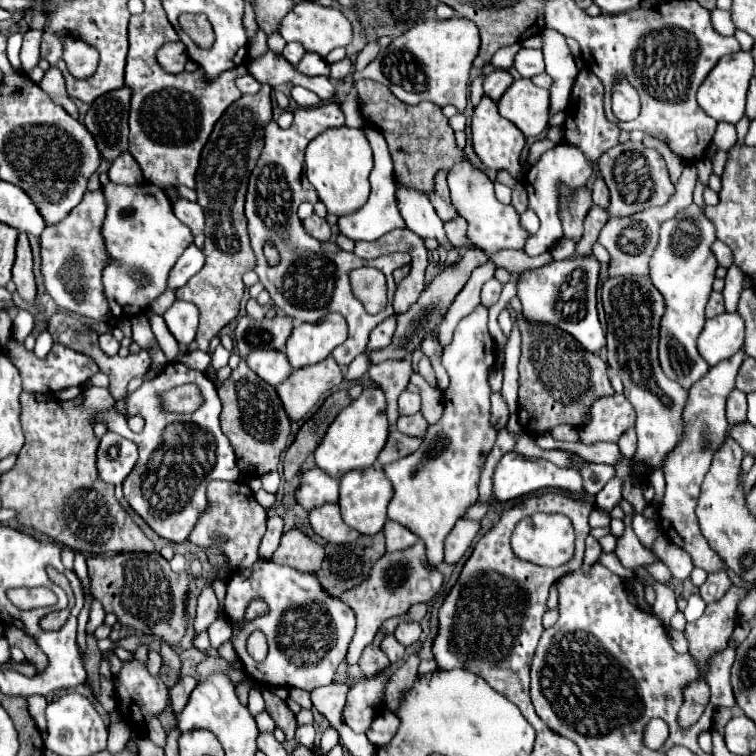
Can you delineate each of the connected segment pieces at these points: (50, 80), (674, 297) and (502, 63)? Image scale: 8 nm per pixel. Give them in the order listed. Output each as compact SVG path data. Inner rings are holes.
M50 68L50 70L44 74L44 78L38 82L38 86L40 86L56 104L60 104L72 118L78 118L78 116L80 116L76 104L74 104L72 98L68 96L66 86L64 86L64 76L62 76L62 72L60 72L58 68Z
M690 204L678 212L672 220L662 224L658 248L650 260L652 284L662 292L666 300L666 314L660 324L660 364L662 370L674 382L690 388L706 372L708 364L696 350L696 338L704 326L704 306L712 292L714 272L718 268L716 256L712 254L712 244L716 240L714 224L706 220L704 208Z
M514 44L514 46L510 46L510 48L502 48L502 50L498 50L498 52L494 54L494 58L492 58L492 64L494 64L496 68L512 66L512 64L514 64L514 56L518 54L520 48L522 48L520 44Z

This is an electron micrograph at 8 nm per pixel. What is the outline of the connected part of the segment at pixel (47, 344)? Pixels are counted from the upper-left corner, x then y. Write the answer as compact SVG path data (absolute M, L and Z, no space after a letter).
M42 330L42 334L38 334L38 338L36 338L34 354L36 354L36 356L40 356L40 358L44 358L44 356L48 354L48 350L52 348L52 344L54 344L54 340L52 340L50 332L48 332L48 330Z

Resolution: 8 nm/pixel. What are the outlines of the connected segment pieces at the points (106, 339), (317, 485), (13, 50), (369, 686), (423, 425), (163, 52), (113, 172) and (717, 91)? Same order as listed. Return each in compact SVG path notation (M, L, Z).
M106 332L106 334L100 334L100 348L104 354L116 356L120 350L120 342L112 336L112 332Z
M318 468L306 470L300 474L300 486L294 498L296 498L296 504L300 504L304 510L318 508L326 502L336 502L338 500L338 480Z
M16 32L8 38L8 44L6 48L6 53L10 63L16 70L22 71L21 61L20 61L20 50L22 46L22 32Z
M386 676L360 678L348 692L342 722L348 724L354 732L366 732L366 728L382 708L380 696L386 682L388 682Z
M418 412L418 414L412 414L412 416L400 416L396 426L398 426L398 430L402 434L408 434L408 436L424 436L426 434L426 428L428 428L428 422Z
M168 42L168 44L164 44L164 46L158 50L156 58L158 58L158 64L160 64L166 72L170 72L170 74L180 74L180 72L184 70L186 60L188 60L186 48L184 48L182 42Z
M122 152L122 156L118 156L112 162L108 176L112 178L112 182L120 182L120 184L140 184L142 182L142 172L138 168L138 162L130 156L130 152Z
M736 52L736 54L722 56L720 62L714 66L714 70L706 76L702 86L698 88L700 108L718 122L736 124L744 116L744 104L746 104L750 78L752 78L752 54L750 52Z

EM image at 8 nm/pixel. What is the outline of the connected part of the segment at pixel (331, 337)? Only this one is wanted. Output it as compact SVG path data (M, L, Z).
M330 314L328 320L316 324L300 324L286 342L286 356L292 368L304 368L324 360L336 346L346 340L346 322L340 314Z

